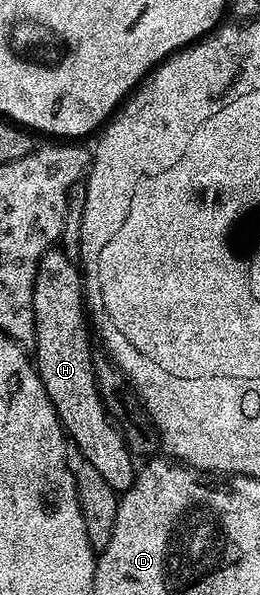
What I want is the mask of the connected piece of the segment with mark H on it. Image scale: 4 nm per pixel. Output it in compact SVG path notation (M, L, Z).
M50 248L37 265L37 275L33 285L33 311L35 312L35 365L37 375L43 380L43 388L47 388L47 396L55 408L65 430L68 441L96 468L103 480L111 484L111 488L124 492L131 488L135 477L134 455L130 454L117 425L105 413L105 405L99 396L99 388L95 380L93 367L94 343L89 343L91 326L87 321L87 303L83 289L83 274L78 263L73 262L58 248Z

